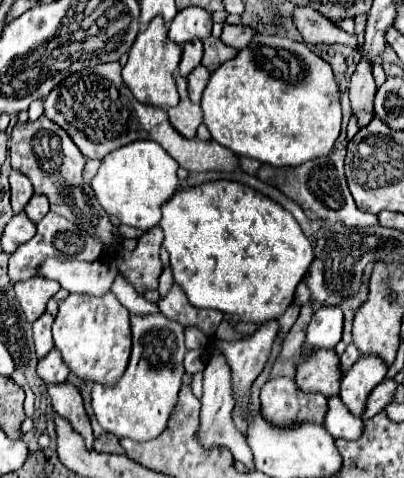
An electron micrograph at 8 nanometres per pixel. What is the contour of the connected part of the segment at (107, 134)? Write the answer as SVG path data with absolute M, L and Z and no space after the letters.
M103 63L91 69L77 71L69 77L65 77L43 101L45 117L57 123L61 129L67 131L67 135L73 139L73 143L79 147L79 151L87 159L103 159L107 153L115 151L117 147L123 147L127 143L139 141L139 139L151 139L159 143L177 163L179 167L187 171L235 171L237 169L237 157L215 143L213 139L201 141L201 139L181 139L177 131L169 125L167 113L153 105L137 103L129 87L121 79L121 65L119 63Z

